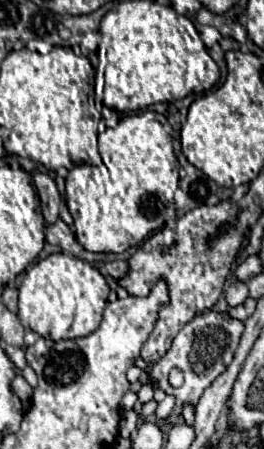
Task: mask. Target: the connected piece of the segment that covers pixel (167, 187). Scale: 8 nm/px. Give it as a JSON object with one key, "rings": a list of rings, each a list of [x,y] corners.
{"rings":[[[155,111],[123,117],[117,123],[117,127],[105,129],[103,133],[99,133],[99,153],[101,153],[103,164],[99,167],[77,165],[69,171],[67,191],[65,191],[67,207],[75,219],[77,241],[87,251],[123,253],[123,251],[139,245],[151,231],[161,229],[165,225],[167,217],[171,217],[175,213],[173,193],[179,183],[179,175],[177,175],[179,163],[173,153],[171,131],[173,129],[171,129],[169,121]]]}

